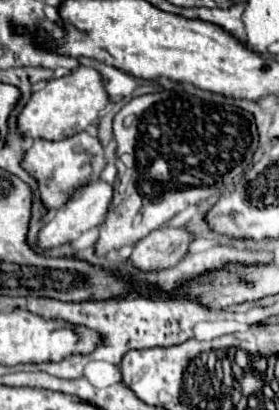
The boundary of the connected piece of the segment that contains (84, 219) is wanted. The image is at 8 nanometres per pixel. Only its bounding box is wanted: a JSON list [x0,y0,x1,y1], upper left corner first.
[37,181,113,249]

